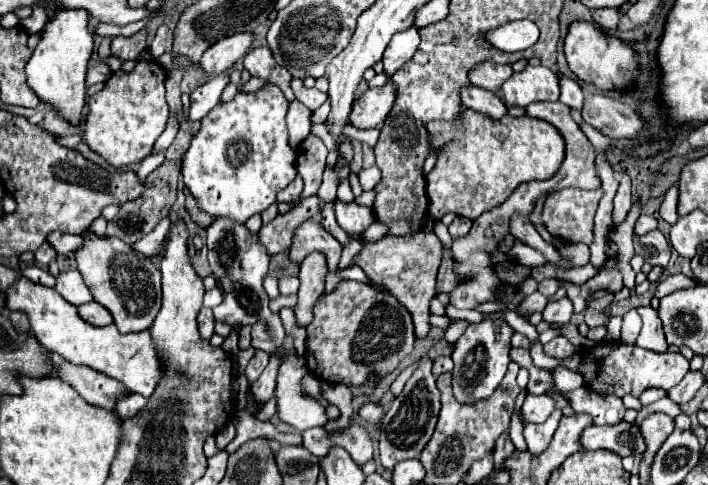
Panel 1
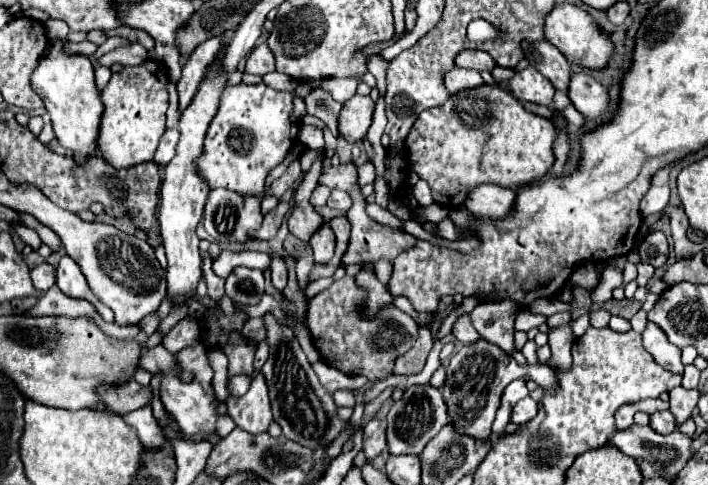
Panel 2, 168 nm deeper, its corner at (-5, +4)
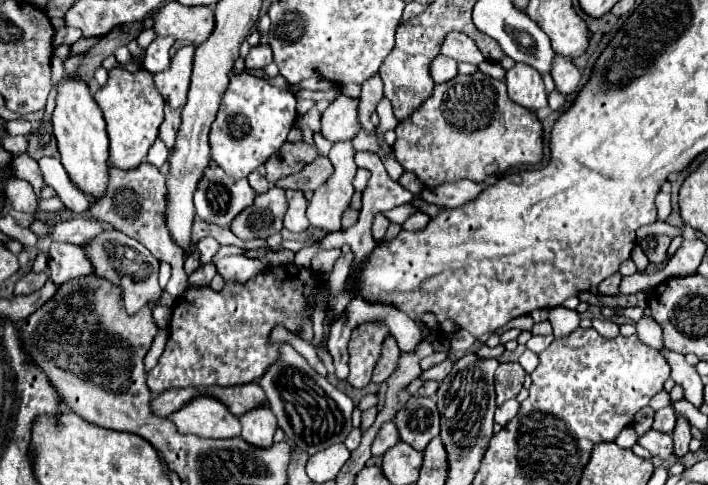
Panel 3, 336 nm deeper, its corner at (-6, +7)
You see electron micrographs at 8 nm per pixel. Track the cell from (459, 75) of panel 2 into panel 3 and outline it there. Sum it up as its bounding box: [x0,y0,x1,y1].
[431,56,459,84]

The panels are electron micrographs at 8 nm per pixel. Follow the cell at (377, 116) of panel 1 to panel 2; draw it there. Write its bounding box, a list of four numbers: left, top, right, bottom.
[338,95,374,143]

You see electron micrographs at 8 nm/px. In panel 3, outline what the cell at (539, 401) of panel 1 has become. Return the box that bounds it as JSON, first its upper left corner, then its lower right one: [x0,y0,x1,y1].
[495,400,521,426]

